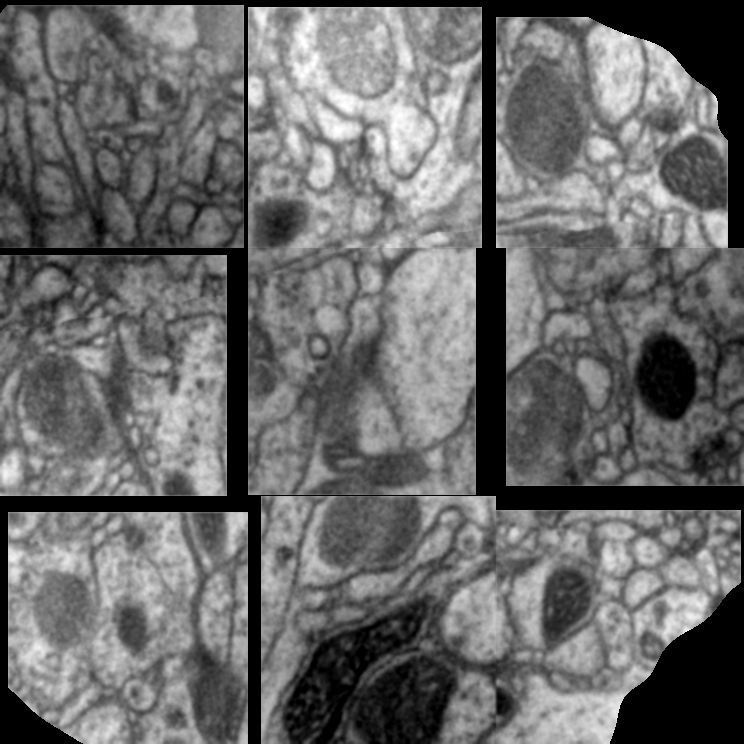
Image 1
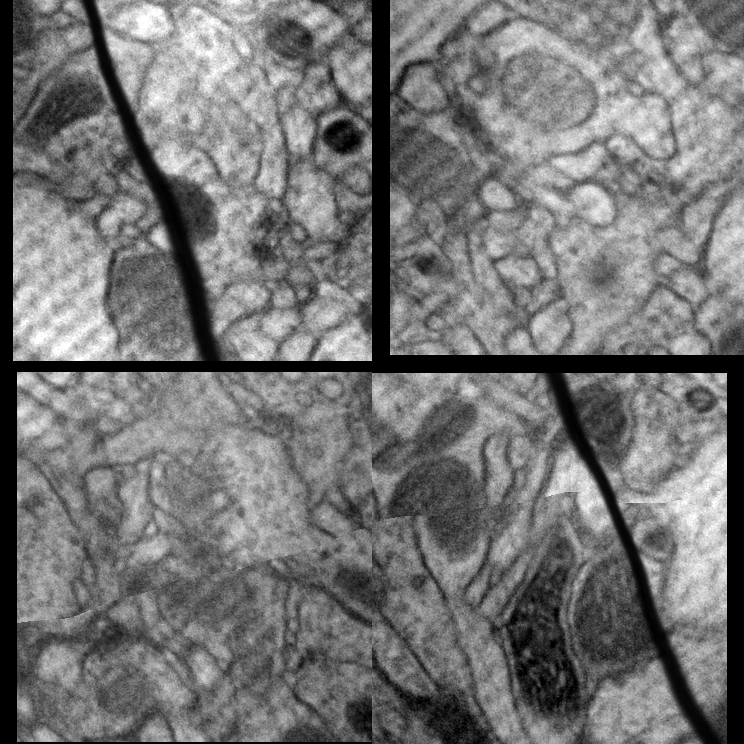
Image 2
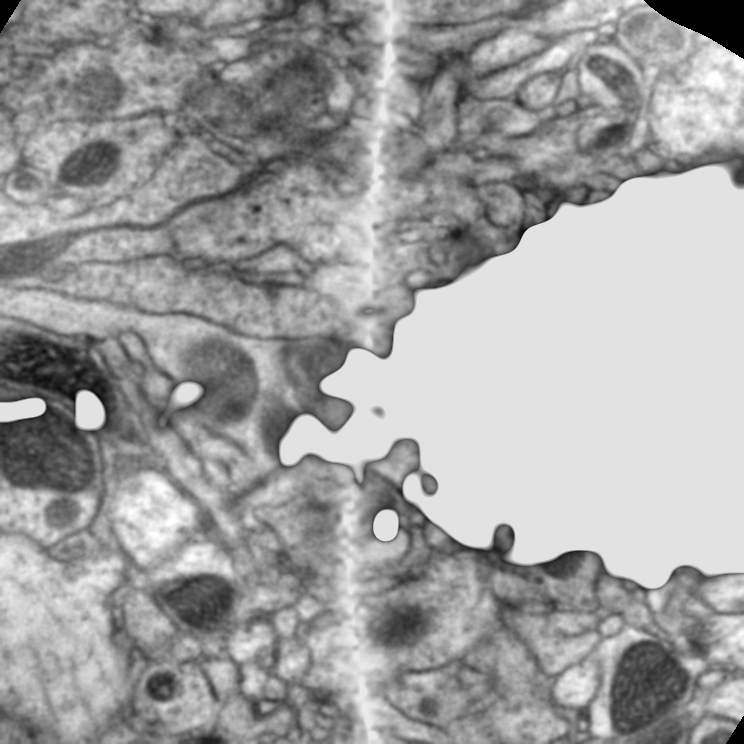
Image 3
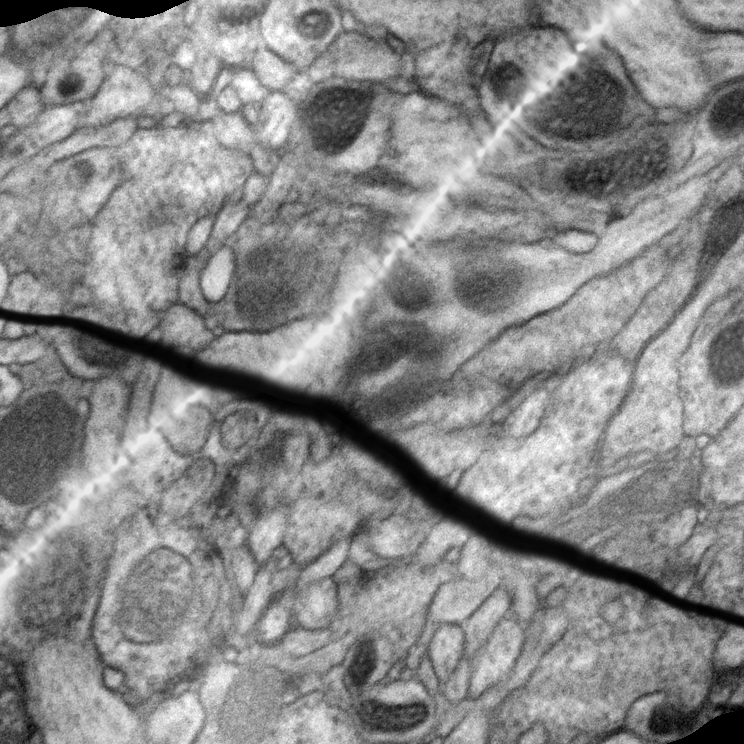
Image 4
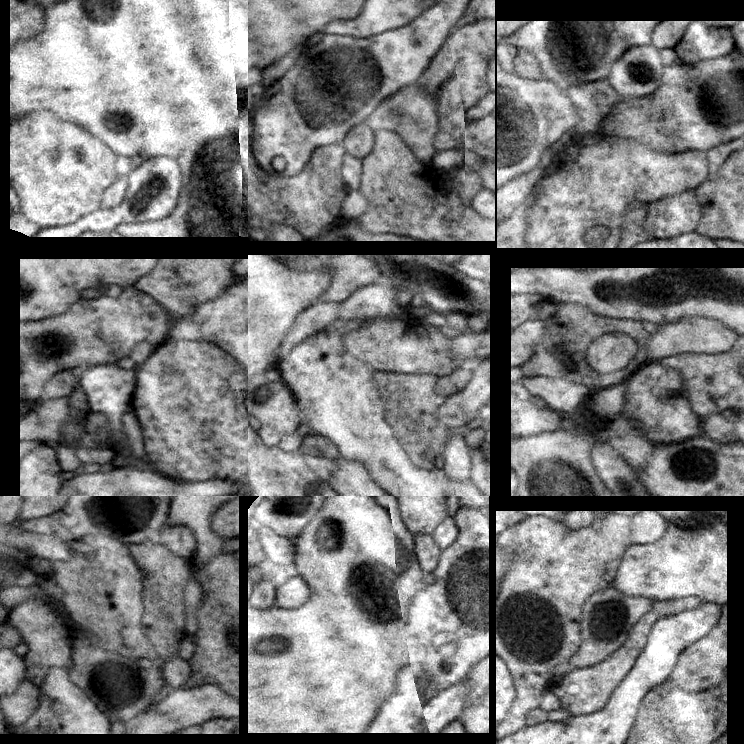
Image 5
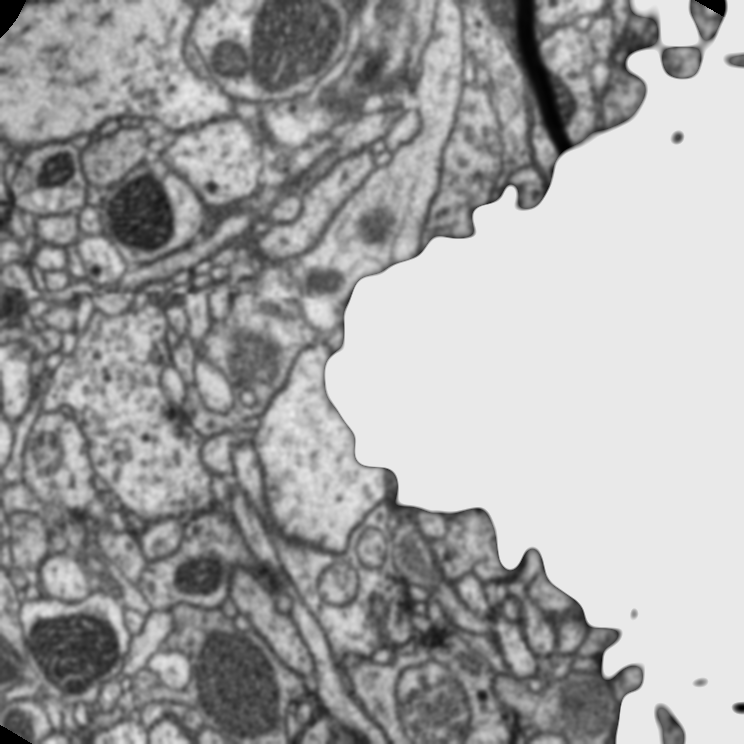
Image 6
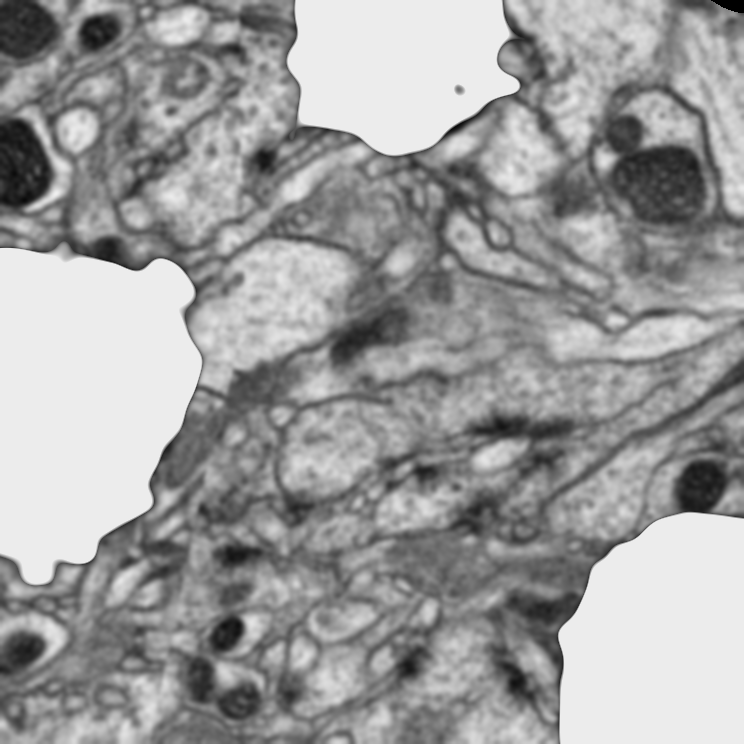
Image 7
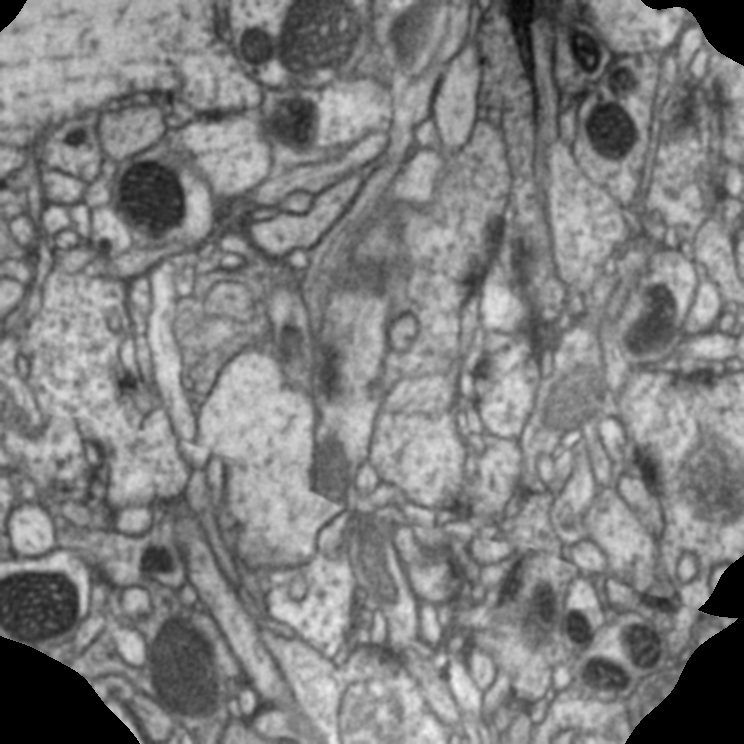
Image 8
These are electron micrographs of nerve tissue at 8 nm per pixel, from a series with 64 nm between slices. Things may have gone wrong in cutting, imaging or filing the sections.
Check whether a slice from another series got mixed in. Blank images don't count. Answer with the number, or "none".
5

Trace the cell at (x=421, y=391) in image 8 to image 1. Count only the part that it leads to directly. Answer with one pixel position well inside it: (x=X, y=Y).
(x=259, y=393)

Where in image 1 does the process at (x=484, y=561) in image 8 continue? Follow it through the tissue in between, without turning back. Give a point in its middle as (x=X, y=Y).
(x=209, y=233)

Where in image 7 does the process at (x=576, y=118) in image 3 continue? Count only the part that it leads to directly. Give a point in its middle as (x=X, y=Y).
(x=234, y=582)

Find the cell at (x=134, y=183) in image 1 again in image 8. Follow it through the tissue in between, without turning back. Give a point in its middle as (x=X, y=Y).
(x=567, y=512)

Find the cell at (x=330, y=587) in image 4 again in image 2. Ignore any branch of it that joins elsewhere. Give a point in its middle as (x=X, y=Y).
(x=497, y=244)

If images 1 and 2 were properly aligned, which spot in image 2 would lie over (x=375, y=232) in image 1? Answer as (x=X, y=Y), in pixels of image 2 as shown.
(x=685, y=215)

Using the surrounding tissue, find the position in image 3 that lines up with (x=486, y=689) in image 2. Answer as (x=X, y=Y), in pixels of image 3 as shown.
(x=42, y=302)

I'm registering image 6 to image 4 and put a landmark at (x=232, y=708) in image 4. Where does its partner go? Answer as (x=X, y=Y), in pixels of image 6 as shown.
(x=578, y=716)

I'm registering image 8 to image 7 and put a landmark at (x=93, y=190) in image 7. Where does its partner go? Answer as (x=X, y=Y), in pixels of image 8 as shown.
(x=94, y=544)

